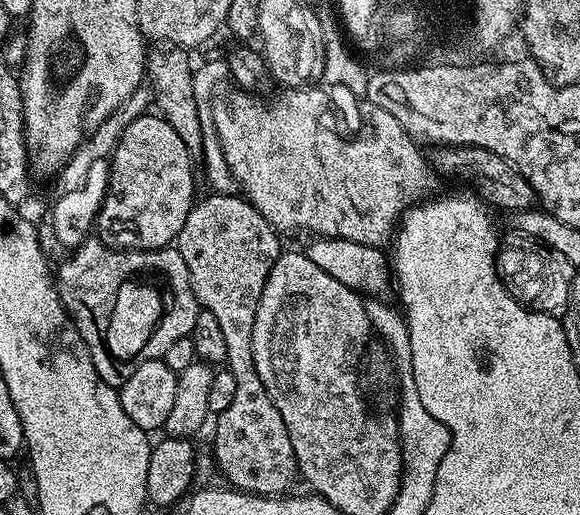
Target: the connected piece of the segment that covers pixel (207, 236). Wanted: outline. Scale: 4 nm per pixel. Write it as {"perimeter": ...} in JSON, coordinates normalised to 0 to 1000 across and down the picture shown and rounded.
{"perimeter":[[[366,373],[364,383],[345,381],[336,396],[329,400],[326,417],[319,425],[319,441],[312,441],[305,462],[305,482],[312,503],[319,503],[319,518],[326,518],[326,550],[333,573],[343,584],[345,602],[355,602],[374,619],[376,633],[381,635],[381,645],[388,658],[388,682],[391,683],[388,699],[388,715],[402,728],[402,738],[407,740],[402,783],[395,783],[395,790],[388,790],[388,798],[381,798],[371,812],[371,895],[378,901],[381,917],[391,924],[390,940],[409,948],[419,957],[445,961],[450,965],[479,965],[493,959],[495,950],[507,938],[509,926],[512,934],[512,905],[509,901],[509,878],[505,876],[505,860],[498,860],[498,837],[491,837],[491,814],[484,814],[484,798],[478,798],[478,790],[471,783],[471,775],[464,767],[464,759],[457,759],[457,744],[450,744],[450,728],[443,728],[440,707],[436,705],[436,627],[443,619],[443,588],[450,588],[450,565],[457,565],[457,542],[464,542],[464,526],[471,518],[471,511],[481,501],[484,478],[481,478],[483,454],[464,431],[452,421],[445,410],[433,400],[433,392],[424,381],[410,379],[403,373],[378,375]]]}

